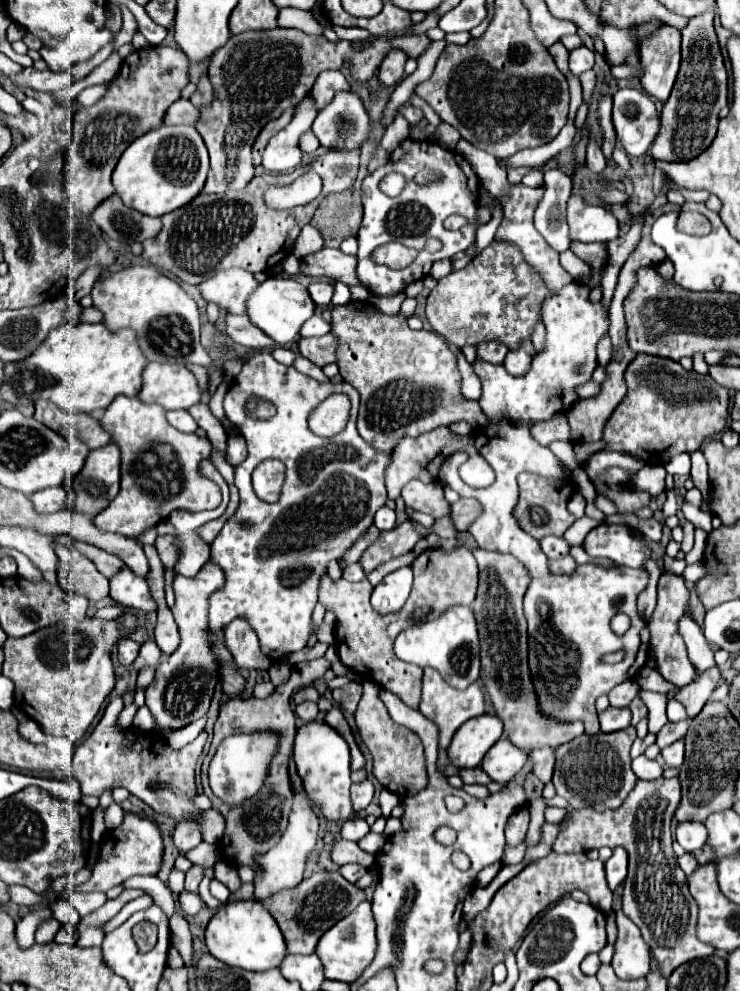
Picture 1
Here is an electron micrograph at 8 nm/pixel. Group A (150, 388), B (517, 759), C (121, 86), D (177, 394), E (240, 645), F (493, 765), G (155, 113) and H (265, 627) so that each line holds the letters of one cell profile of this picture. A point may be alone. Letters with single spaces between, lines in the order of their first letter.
A D
B F
C G
E
H

